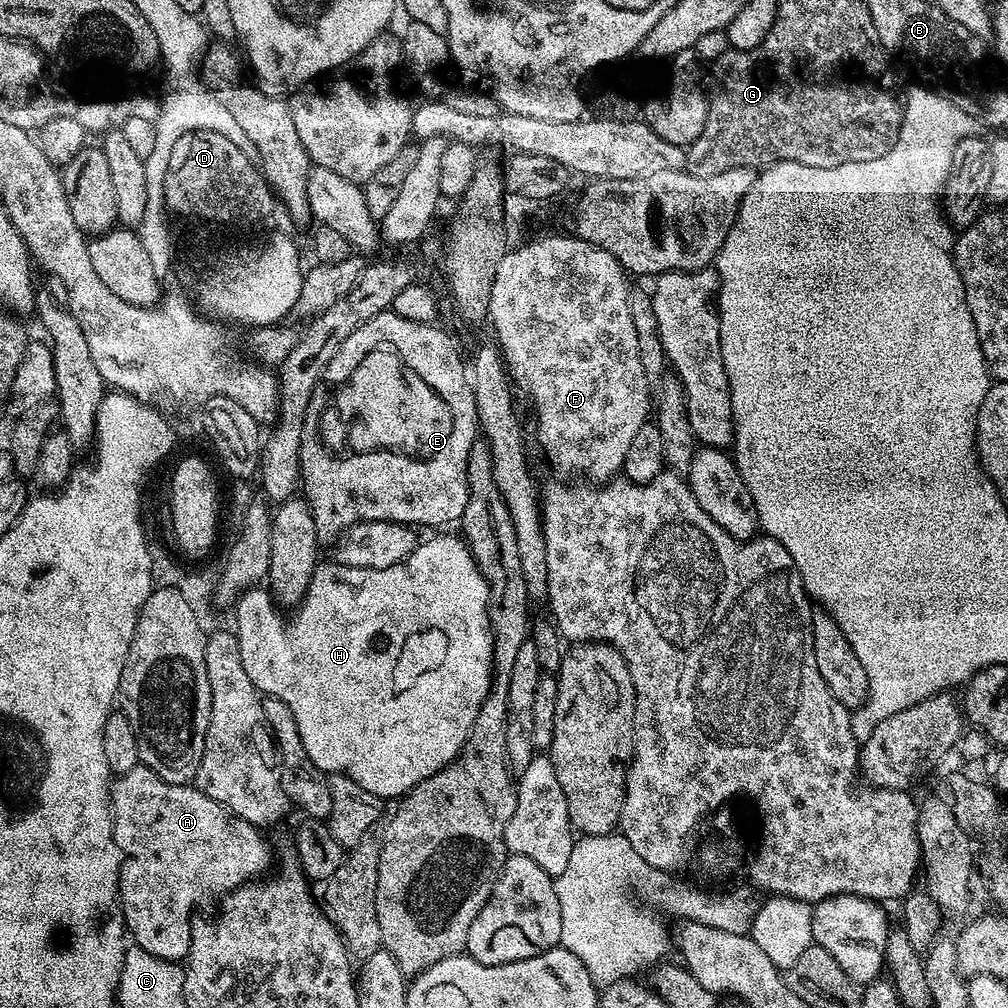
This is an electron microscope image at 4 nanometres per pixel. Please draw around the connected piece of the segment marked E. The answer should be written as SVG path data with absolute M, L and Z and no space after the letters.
M394 311L383 312L370 322L359 324L342 342L342 346L330 358L330 362L320 373L320 380L312 392L308 409L304 415L304 433L300 447L300 478L302 496L308 501L312 511L316 538L321 545L335 545L340 537L354 524L365 520L393 520L399 524L421 526L420 524L452 524L461 519L468 501L468 459L470 446L478 438L478 421L476 419L476 403L472 393L472 382L466 360L460 357L456 344L448 332L443 332L436 324L410 322Z

